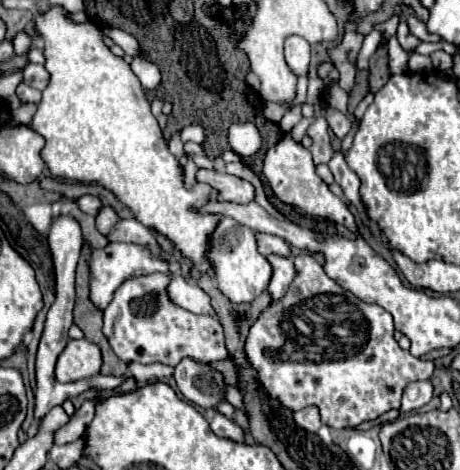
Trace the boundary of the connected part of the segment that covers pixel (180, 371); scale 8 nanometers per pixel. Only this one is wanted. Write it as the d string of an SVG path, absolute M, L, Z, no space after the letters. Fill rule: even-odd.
M185 359L181 361L181 365L175 367L173 377L185 399L203 409L215 409L217 403L225 399L225 381L221 373L217 373L209 365Z

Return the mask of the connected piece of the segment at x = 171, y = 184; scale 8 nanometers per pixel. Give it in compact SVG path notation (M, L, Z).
M51 7L45 15L35 15L35 23L39 37L45 43L45 67L51 73L51 81L43 91L43 99L39 101L39 109L31 121L31 127L45 139L41 159L49 167L51 175L79 183L101 183L105 189L113 191L125 207L131 209L137 221L167 237L175 251L193 263L189 271L191 277L209 275L213 265L207 259L207 249L211 233L219 225L221 215L201 213L199 209L207 201L217 199L219 193L207 183L195 183L191 189L185 187L181 165L167 149L167 141L149 109L149 101L139 79L121 57L115 57L109 47L105 47L101 29L89 21L81 25L69 21L69 13L63 7Z

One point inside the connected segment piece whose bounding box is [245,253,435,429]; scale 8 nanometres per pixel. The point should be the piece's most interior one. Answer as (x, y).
(302, 366)

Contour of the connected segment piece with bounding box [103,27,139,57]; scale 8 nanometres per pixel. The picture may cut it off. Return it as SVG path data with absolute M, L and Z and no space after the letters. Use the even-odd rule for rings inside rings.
M105 27L103 33L105 33L107 37L111 37L113 43L117 43L127 55L133 57L133 55L139 53L139 43L137 43L137 39L135 39L133 35L129 35L129 33L121 31L121 29L111 29L111 27Z

